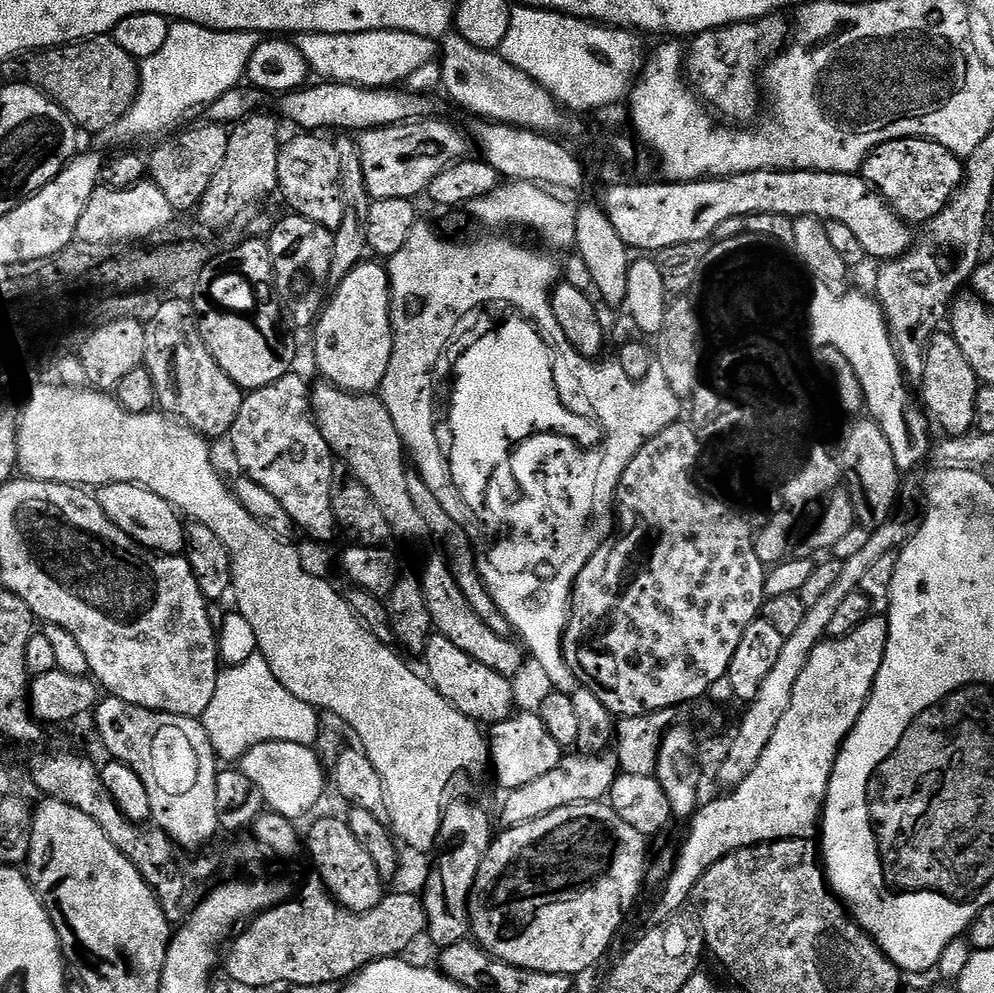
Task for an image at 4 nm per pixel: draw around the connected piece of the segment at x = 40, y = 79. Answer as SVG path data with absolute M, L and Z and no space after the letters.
M97 36L59 48L42 48L27 57L27 83L47 92L81 129L95 134L120 121L140 92L140 64L115 38Z

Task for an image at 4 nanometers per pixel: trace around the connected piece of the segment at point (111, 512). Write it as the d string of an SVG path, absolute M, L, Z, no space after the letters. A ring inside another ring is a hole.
M105 484L99 489L98 499L106 518L110 518L114 526L122 529L137 544L161 554L180 554L185 551L185 521L181 513L170 502L158 498L158 494L137 484Z

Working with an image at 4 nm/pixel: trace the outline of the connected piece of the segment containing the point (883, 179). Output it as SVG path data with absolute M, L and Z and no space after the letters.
M911 136L873 148L864 160L862 175L901 218L909 225L920 226L936 217L952 200L964 180L965 165L946 146L922 136Z

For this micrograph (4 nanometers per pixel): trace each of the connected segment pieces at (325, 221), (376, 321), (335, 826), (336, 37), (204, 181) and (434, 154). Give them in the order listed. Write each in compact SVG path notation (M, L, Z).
M300 132L281 145L279 154L280 194L288 200L295 215L308 217L335 232L345 216L346 200L341 184L340 157L333 139L314 132Z
M365 260L356 265L339 281L340 286L331 295L314 326L314 354L316 364L329 383L336 384L348 392L375 393L385 377L393 353L393 328L391 314L391 288L387 267Z
M324 816L314 821L308 828L306 848L307 844L308 856L316 867L315 875L324 883L333 900L346 910L358 913L374 910L374 906L382 902L386 895L386 882L378 874L378 866L374 866L369 852L360 845L358 838L354 838L347 819Z
M370 30L358 34L309 32L298 43L317 77L338 84L356 84L360 88L392 88L403 85L422 66L433 63L438 44L433 37L402 30Z
M204 122L201 128L192 128L189 132L179 132L169 135L160 142L165 144L158 145L150 152L150 180L159 186L166 198L170 198L173 209L195 209L206 190L210 190L210 182L214 182L218 166L222 166L222 161L226 159L230 132L225 125L211 122Z
M420 118L415 122L405 122L402 124L389 124L387 128L369 128L361 131L358 136L360 147L362 170L365 171L365 186L368 188L368 193L372 200L381 200L382 198L406 198L412 200L416 195L427 193L430 182L434 182L434 178L438 178L438 174L442 174L442 170L446 170L452 164L457 164L458 161L465 159L469 155L468 144L470 148L470 140L467 135L463 136L454 125L448 120L428 120L432 118Z

